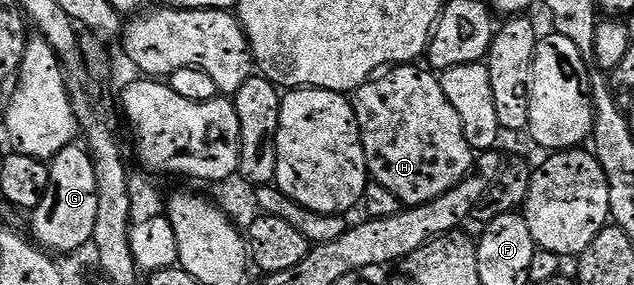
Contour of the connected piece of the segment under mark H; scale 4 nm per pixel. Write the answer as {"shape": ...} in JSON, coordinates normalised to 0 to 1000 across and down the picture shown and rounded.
{"shape":[[[653,225],[634,232],[631,284],[580,281],[577,298],[557,330],[560,407],[566,414],[566,470],[573,491],[573,526],[579,533],[579,589],[584,618],[637,719],[678,723],[694,691],[707,688],[716,649],[730,635],[730,618],[751,575],[752,551],[727,432],[727,404],[715,389],[715,361],[702,347],[688,260],[655,242]]]}

